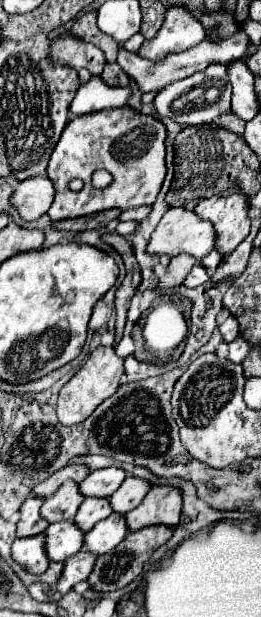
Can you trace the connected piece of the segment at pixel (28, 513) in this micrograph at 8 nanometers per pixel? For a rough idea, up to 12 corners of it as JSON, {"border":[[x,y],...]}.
{"border":[[30,495],[20,507],[18,537],[48,527],[40,519],[44,499]]}

